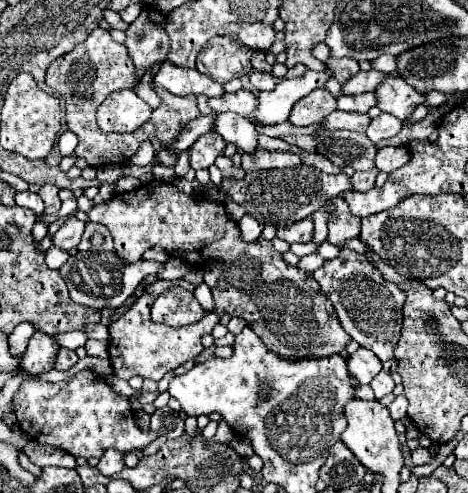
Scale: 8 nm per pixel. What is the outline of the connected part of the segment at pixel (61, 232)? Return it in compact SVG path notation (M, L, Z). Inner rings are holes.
M72 217L52 235L52 243L62 251L72 251L80 243L82 231L84 231L84 221L78 221Z

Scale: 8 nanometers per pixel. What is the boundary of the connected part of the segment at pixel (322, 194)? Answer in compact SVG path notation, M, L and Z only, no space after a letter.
M296 165L290 169L272 169L272 171L252 171L246 173L242 179L222 179L222 189L228 191L228 197L236 203L240 203L246 209L246 215L252 215L260 223L268 225L290 225L296 223L308 215L312 215L324 201L328 201L334 195L342 195L344 191L350 191L352 185L348 181L348 175L326 175L310 165Z

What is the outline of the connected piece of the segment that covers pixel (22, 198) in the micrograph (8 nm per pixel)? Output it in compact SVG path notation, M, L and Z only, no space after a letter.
M30 191L16 193L16 205L32 209L36 215L42 215L44 213L44 201L40 199L38 193L30 193Z

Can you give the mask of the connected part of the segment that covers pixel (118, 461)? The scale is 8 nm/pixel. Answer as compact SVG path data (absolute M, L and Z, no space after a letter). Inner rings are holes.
M108 449L108 451L102 455L100 463L98 463L98 471L100 471L102 475L106 475L106 477L118 475L122 469L124 469L124 455L122 455L120 451L116 451L116 449Z

